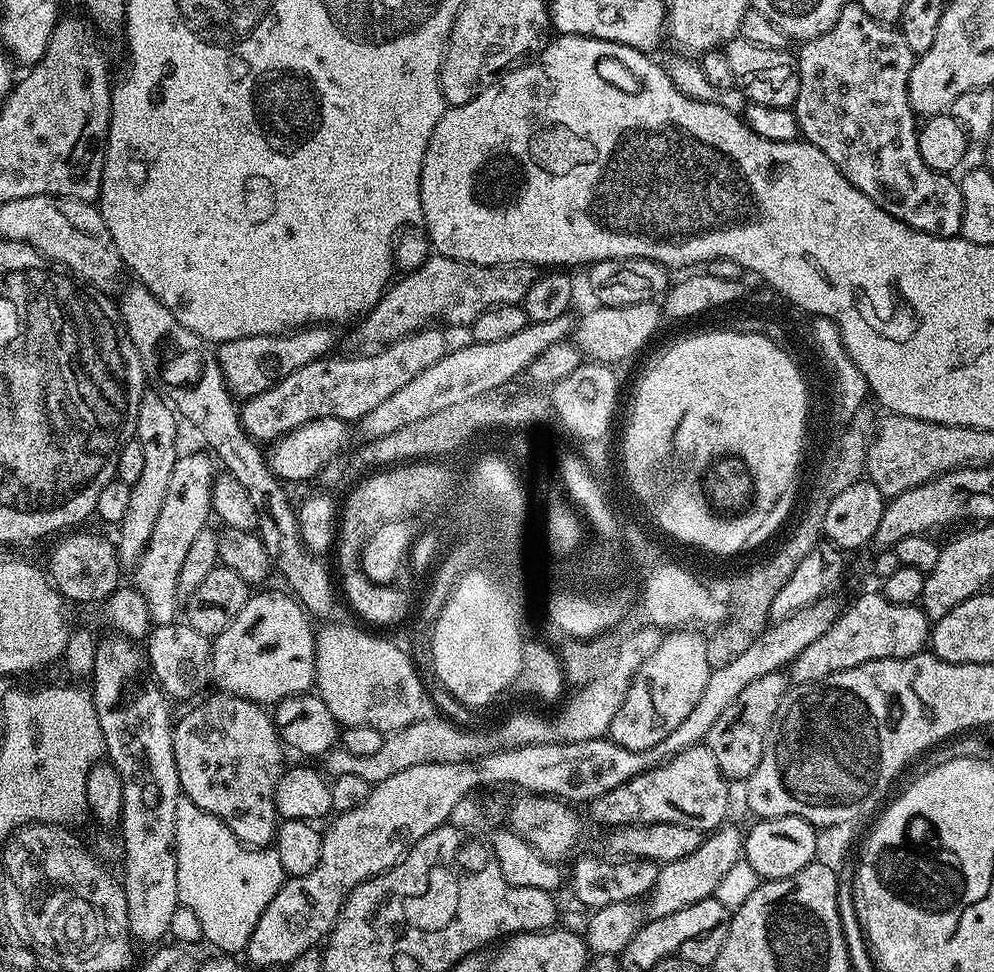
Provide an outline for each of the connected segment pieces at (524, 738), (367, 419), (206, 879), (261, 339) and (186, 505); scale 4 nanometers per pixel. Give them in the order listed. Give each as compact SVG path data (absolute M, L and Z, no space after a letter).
M655 627L638 628L637 632L621 646L620 652L613 654L608 669L602 674L600 672L585 686L577 687L573 691L573 696L569 695L559 705L560 712L554 713L553 716L543 716L540 712L516 712L513 716L506 717L493 732L471 732L474 731L471 727L461 726L459 723L451 724L450 721L439 720L436 716L430 717L429 720L419 718L404 729L385 735L380 749L374 754L366 754L366 758L358 758L342 746L333 747L332 751L323 757L322 763L325 764L323 767L329 777L355 774L357 778L366 778L366 782L373 786L418 763L462 763L475 761L502 748L540 743L573 744L607 737L610 722L614 722L624 701L626 682L631 681L640 663L660 644L661 633Z
M566 315L554 318L554 322L529 322L525 328L518 330L518 334L513 334L502 342L468 342L465 348L453 347L442 359L434 362L434 366L426 366L426 370L422 370L418 378L406 382L406 386L402 386L398 394L390 394L386 402L374 406L370 414L362 417L358 421L361 434L364 438L394 434L394 430L402 430L402 426L410 426L422 418L430 418L430 414L438 414L438 410L446 410L446 406L454 406L454 402L470 402L470 398L495 393L515 376L523 377L538 354L550 350L550 346L565 339L573 331L572 319L571 315Z
M187 798L178 802L176 810L176 866L178 874L178 898L180 904L188 907L198 918L201 934L205 941L220 948L224 954L240 954L245 951L258 926L258 918L262 918L262 910L270 906L274 899L272 892L236 892L236 845L240 839L214 814L194 806Z
M305 326L278 336L262 334L226 340L215 349L216 361L224 372L224 381L233 397L257 396L282 382L282 378L290 378L294 370L302 370L302 366L310 362L325 359L335 349L332 347L336 344L336 336L332 332L335 331L328 326Z
M196 452L193 456L177 455L174 471L170 474L170 486L166 489L166 499L162 501L162 511L158 514L158 522L154 522L154 534L150 534L150 542L134 569L136 575L134 587L140 591L142 598L146 598L146 606L152 615L153 625L177 623L178 609L182 604L182 593L178 590L178 574L182 574L182 562L186 562L186 553L190 551L194 538L198 538L198 534L209 523L208 516L210 520L213 515L212 464L214 465L214 460L211 455L201 452Z

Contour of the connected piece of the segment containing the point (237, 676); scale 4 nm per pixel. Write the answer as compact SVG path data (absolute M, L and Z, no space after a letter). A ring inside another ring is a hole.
M260 592L257 596L256 593L249 595L246 606L238 610L238 618L234 618L234 622L230 622L230 626L226 626L226 630L222 630L222 634L218 634L211 641L210 680L213 685L216 684L215 687L219 691L272 706L278 700L285 700L287 696L299 696L313 687L317 633L314 627L312 628L313 621L304 605L295 596L284 592Z

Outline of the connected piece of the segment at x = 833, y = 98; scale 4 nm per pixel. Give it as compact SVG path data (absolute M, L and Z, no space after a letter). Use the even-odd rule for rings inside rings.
M849 2L838 22L830 30L820 32L811 40L799 45L798 67L800 85L794 111L798 118L800 136L810 141L855 188L862 190L886 214L898 218L918 232L931 236L956 238L961 235L964 218L964 200L959 183L947 172L930 170L918 154L918 116L912 111L908 97L910 70L914 63L914 53L906 46L899 27L883 20L875 20L859 2Z

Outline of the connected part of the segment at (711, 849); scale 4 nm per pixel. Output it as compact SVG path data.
M721 826L709 831L705 835L702 846L698 846L698 850L694 850L694 854L690 854L678 862L670 862L660 868L656 885L646 896L646 901L648 900L648 908L646 904L648 920L666 918L666 914L686 910L686 906L690 906L694 902L707 900L715 893L718 882L722 882L726 870L730 870L730 866L734 866L734 862L742 859L744 851L745 833L739 832L736 828L728 827Z

